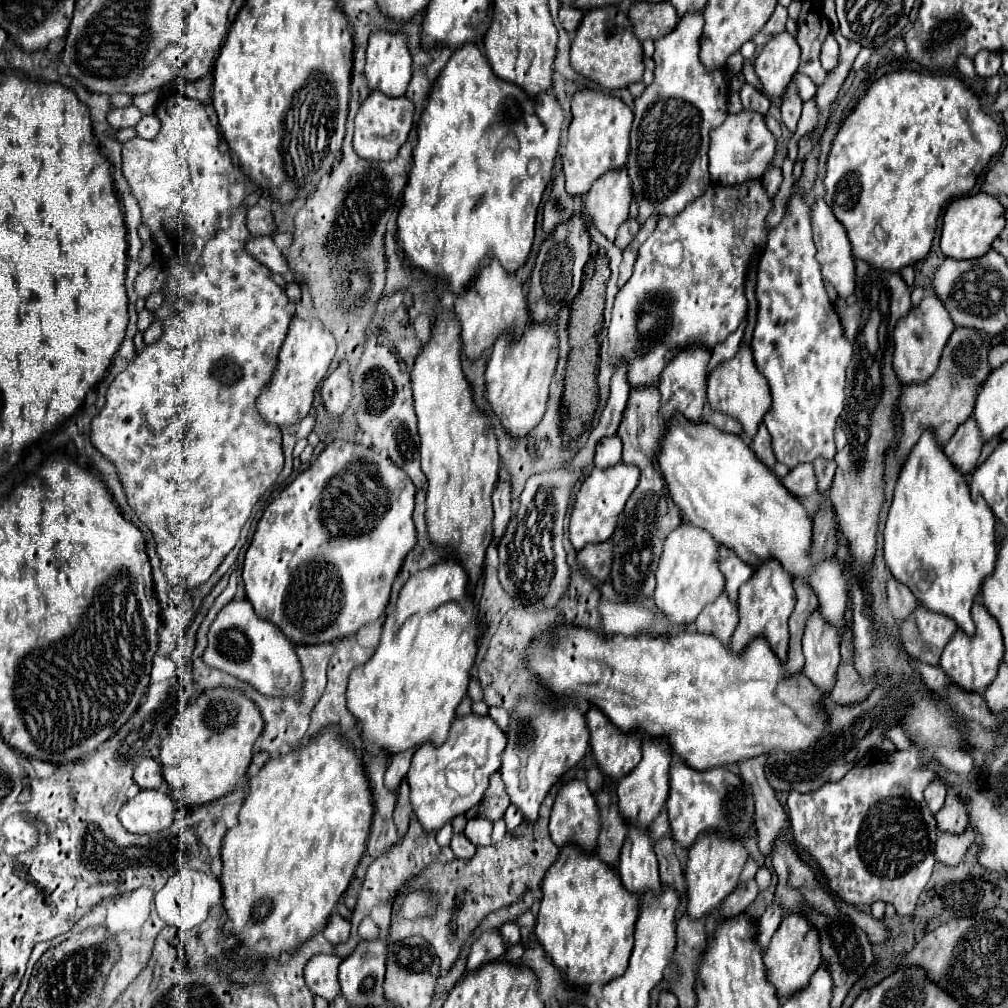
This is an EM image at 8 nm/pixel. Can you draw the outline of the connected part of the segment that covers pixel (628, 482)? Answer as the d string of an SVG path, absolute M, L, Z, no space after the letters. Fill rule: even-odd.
M618 463L604 471L598 467L592 469L592 473L584 479L576 495L574 511L570 517L568 533L576 551L580 551L588 543L604 543L606 539L612 537L618 523L618 515L622 513L628 497L638 487L638 477L640 477L640 471L634 465L626 465L626 463Z

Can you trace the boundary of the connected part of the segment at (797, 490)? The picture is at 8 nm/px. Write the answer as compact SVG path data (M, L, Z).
M800 463L784 477L784 487L796 497L810 497L818 491L818 481L810 463Z

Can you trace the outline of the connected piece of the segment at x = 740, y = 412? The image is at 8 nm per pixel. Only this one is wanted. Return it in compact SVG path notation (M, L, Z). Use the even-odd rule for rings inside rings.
M740 345L738 353L732 359L722 361L718 367L714 367L710 371L706 395L708 395L708 403L710 403L710 407L714 411L722 411L726 415L734 415L742 423L744 431L750 437L754 437L754 433L758 429L758 423L762 423L762 417L770 409L768 383L764 379L764 375L754 367L752 349L748 345Z

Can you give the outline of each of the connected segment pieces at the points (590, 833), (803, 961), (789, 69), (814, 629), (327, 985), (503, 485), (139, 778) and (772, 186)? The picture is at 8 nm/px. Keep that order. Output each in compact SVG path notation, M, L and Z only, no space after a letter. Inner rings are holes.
M584 781L562 783L556 793L556 801L554 801L552 815L550 815L550 835L552 835L554 843L558 847L562 847L566 843L578 843L580 847L586 847L586 851L592 851L596 847L600 827L602 827L600 811L598 811L596 799L594 799L592 791L588 789L588 785Z
M788 913L778 931L774 933L770 947L764 951L764 967L768 981L776 987L780 997L790 997L804 989L812 977L812 973L822 963L822 951L820 951L820 937L816 927L810 923L810 919L802 913Z
M788 31L774 35L754 59L754 71L764 93L776 97L800 67L800 45Z
M820 609L810 613L804 629L804 675L824 693L828 693L834 687L834 673L840 663L842 635L838 631L840 629L836 625L822 617Z
M316 955L304 967L304 981L308 989L326 1001L334 1001L340 995L338 985L338 965L340 957L336 955Z
M498 481L496 489L492 493L492 505L494 505L494 539L500 539L506 531L506 523L512 515L512 499L510 499L512 487L510 481Z
M152 757L142 759L134 769L134 781L140 785L140 789L160 789L164 783L162 767Z
M770 167L764 173L764 177L762 177L762 187L766 189L766 193L768 193L770 199L778 193L780 183L782 183L782 171L780 171L780 167Z

